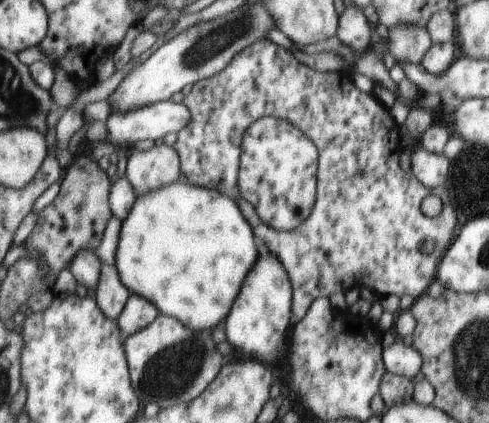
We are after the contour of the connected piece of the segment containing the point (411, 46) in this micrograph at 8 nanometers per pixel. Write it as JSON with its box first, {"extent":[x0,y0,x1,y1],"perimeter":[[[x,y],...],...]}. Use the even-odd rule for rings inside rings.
{"extent":[385,25,433,64],"perimeter":[[[418,25],[395,32],[393,36],[392,46],[388,43],[388,51],[385,53],[392,52],[397,63],[420,64],[433,44],[427,27],[418,27]]]}

